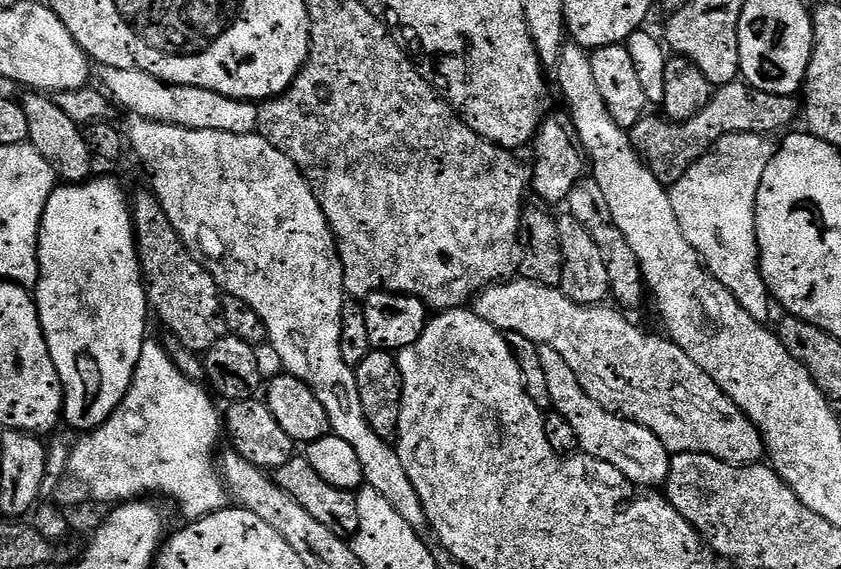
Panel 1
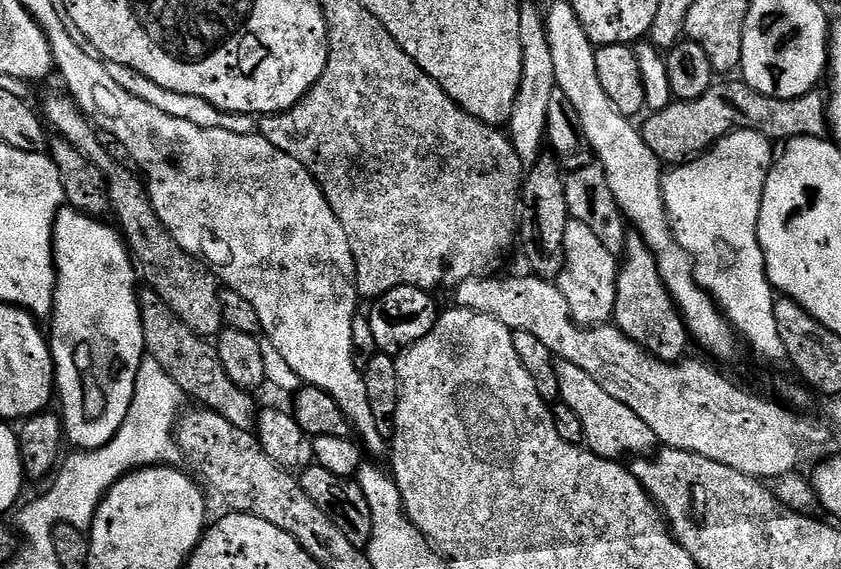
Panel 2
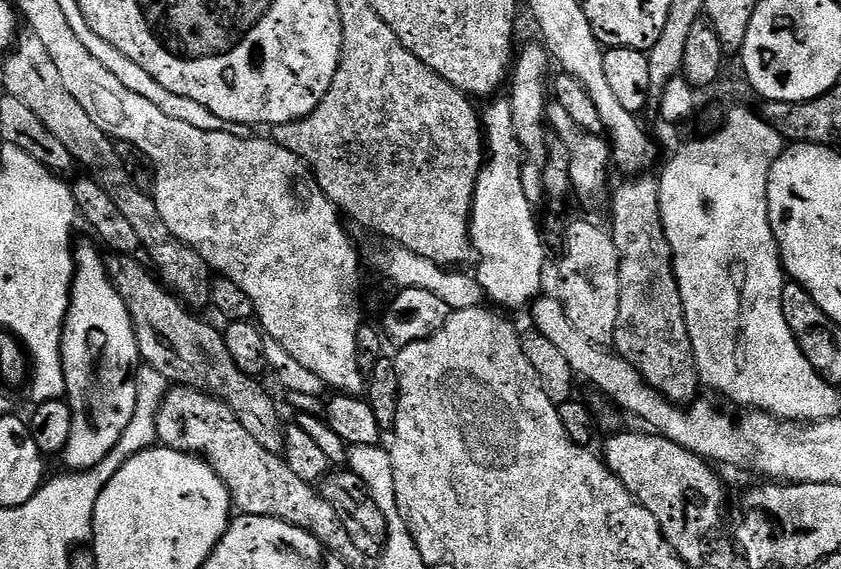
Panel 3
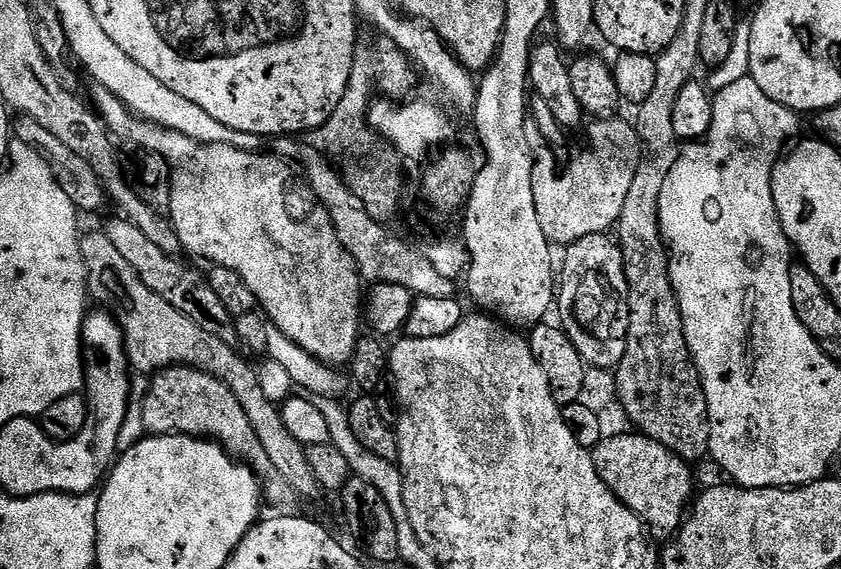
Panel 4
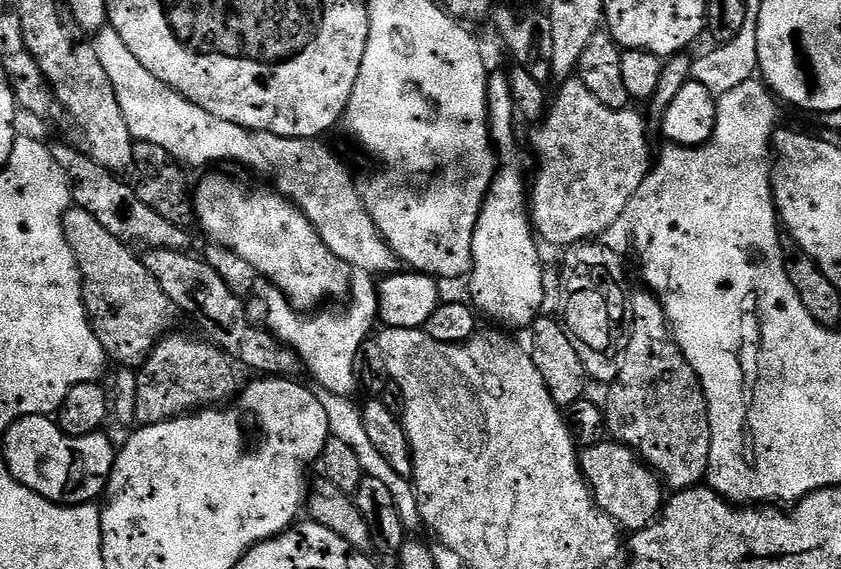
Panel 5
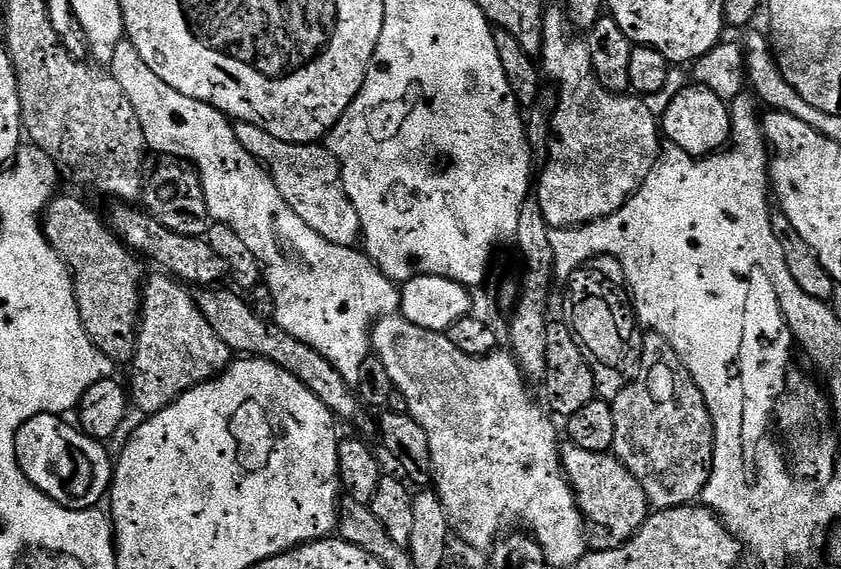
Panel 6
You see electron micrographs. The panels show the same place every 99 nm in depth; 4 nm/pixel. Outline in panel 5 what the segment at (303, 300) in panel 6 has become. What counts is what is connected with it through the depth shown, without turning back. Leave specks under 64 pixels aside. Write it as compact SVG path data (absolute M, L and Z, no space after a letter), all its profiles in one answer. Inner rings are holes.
M111 26L101 28L95 33L94 47L98 62L102 62L102 70L106 70L106 78L110 78L114 86L118 106L122 106L122 114L126 118L126 126L130 126L133 141L162 146L162 150L189 167L234 162L256 172L267 169L266 158L255 145L253 133L225 119L216 118L154 78L154 74L150 74L150 70L146 70L146 66L142 66L134 54L130 54L126 42L118 38L118 30ZM356 272L352 278L350 295L347 297L348 309L345 312L317 311L309 320L303 320L301 313L274 285L261 283L258 296L268 307L267 331L280 343L293 348L304 361L305 371L326 391L340 398L348 398L359 391L356 376L356 356L364 347L372 327L377 327L380 307L378 306L378 284L368 272Z

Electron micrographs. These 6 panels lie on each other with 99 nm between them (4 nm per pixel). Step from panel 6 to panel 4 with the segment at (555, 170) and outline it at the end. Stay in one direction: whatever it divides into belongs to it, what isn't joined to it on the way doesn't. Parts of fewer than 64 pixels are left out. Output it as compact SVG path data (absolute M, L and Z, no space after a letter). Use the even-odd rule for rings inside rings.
M621 114L617 117L597 119L588 132L588 137L580 144L580 151L573 154L556 172L556 177L548 176L540 158L533 159L530 170L530 202L534 202L534 218L538 218L538 226L542 226L542 234L546 234L549 245L553 249L563 250L571 244L577 244L587 236L603 236L611 233L612 227L623 221L628 208L630 190L634 186L634 177L640 165L640 127L635 119Z

